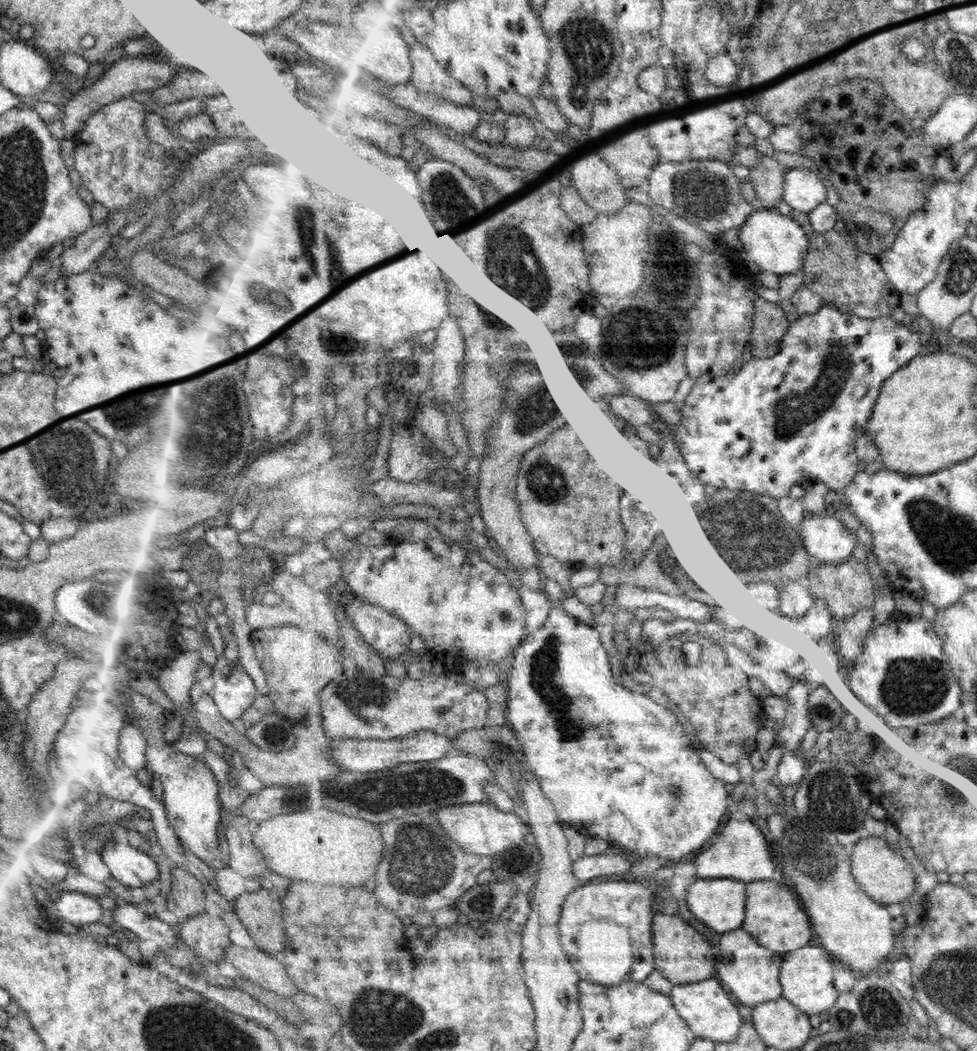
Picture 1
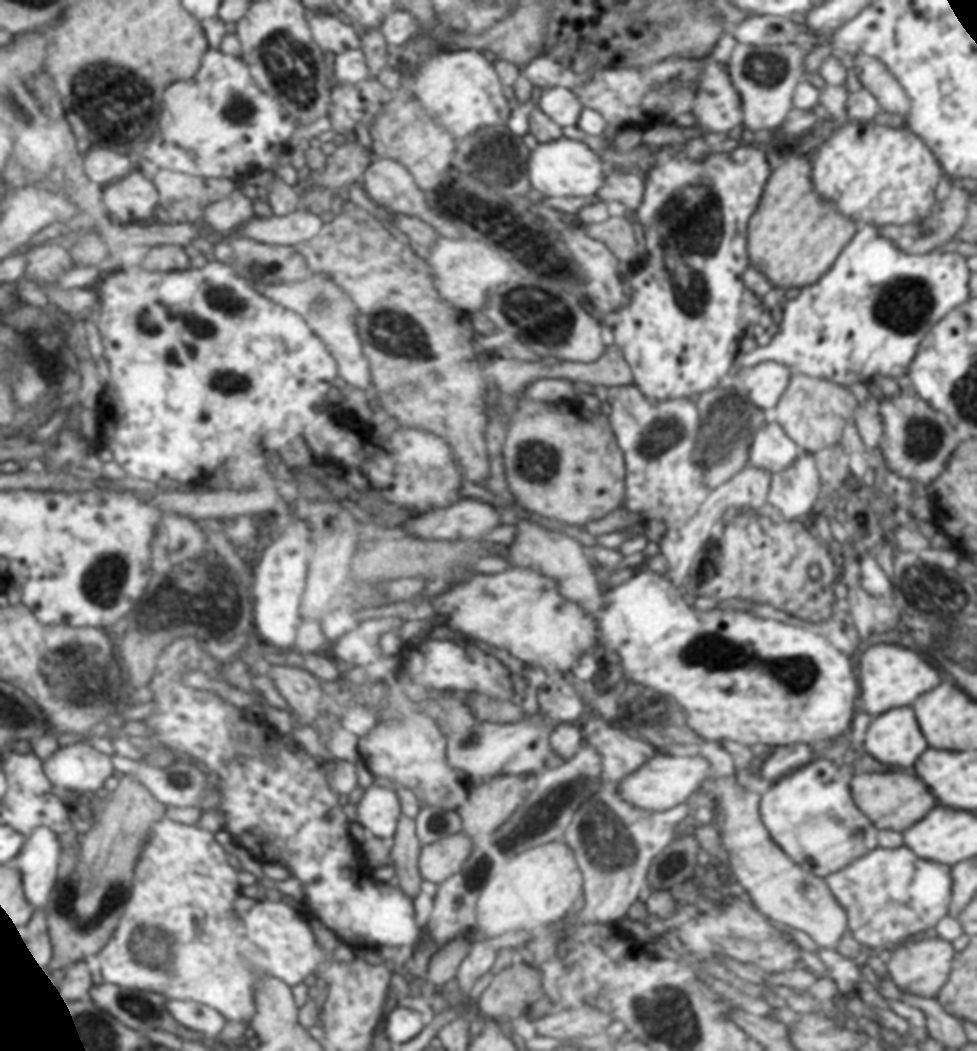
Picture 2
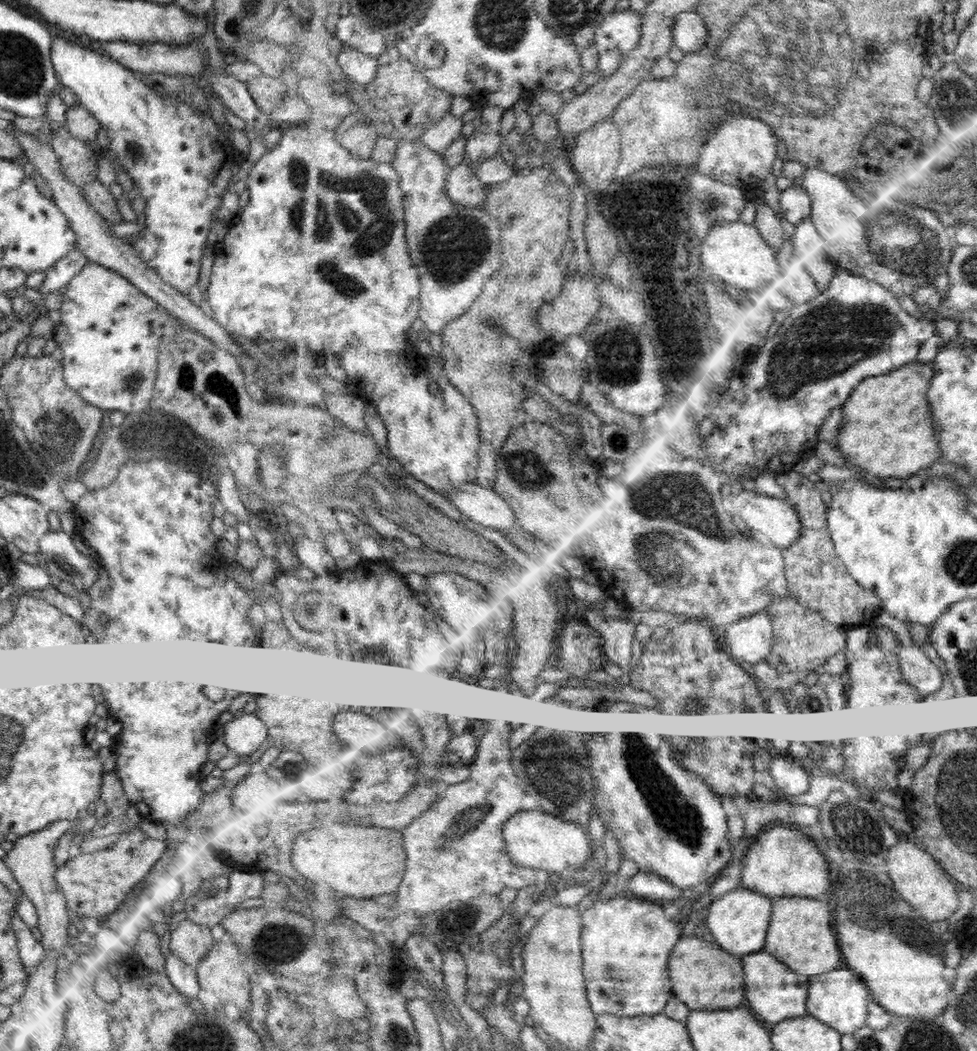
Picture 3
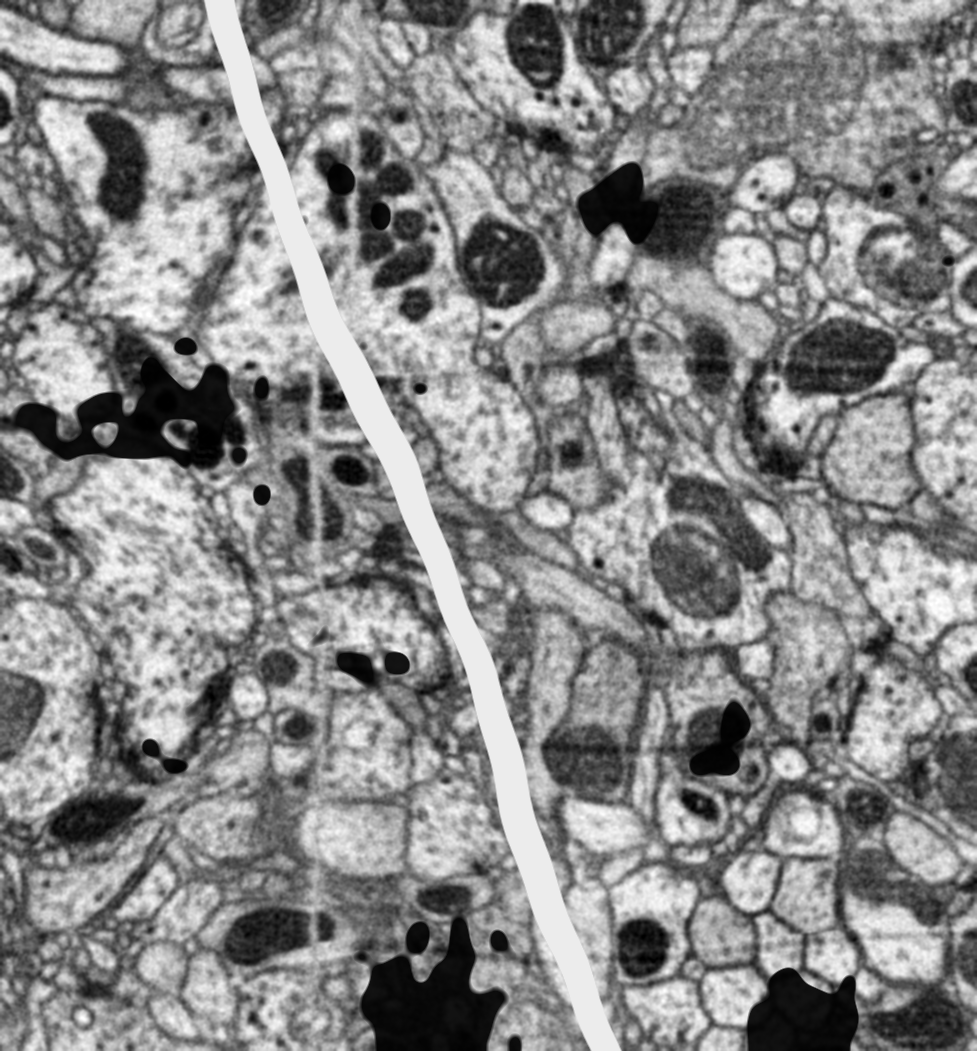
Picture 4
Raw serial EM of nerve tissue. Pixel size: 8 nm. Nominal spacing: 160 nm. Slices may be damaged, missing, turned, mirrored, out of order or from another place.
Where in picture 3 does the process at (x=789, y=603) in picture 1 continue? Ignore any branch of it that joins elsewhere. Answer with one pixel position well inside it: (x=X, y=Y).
(x=663, y=545)

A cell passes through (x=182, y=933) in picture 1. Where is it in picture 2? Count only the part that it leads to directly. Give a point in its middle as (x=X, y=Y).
(x=490, y=1049)

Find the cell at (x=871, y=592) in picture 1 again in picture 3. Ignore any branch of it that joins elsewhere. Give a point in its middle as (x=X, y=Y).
(x=817, y=577)

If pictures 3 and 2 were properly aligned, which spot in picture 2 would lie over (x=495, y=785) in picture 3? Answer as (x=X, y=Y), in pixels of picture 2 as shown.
(x=614, y=749)

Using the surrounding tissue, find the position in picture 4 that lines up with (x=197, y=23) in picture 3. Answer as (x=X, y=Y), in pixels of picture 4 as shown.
(x=185, y=46)

